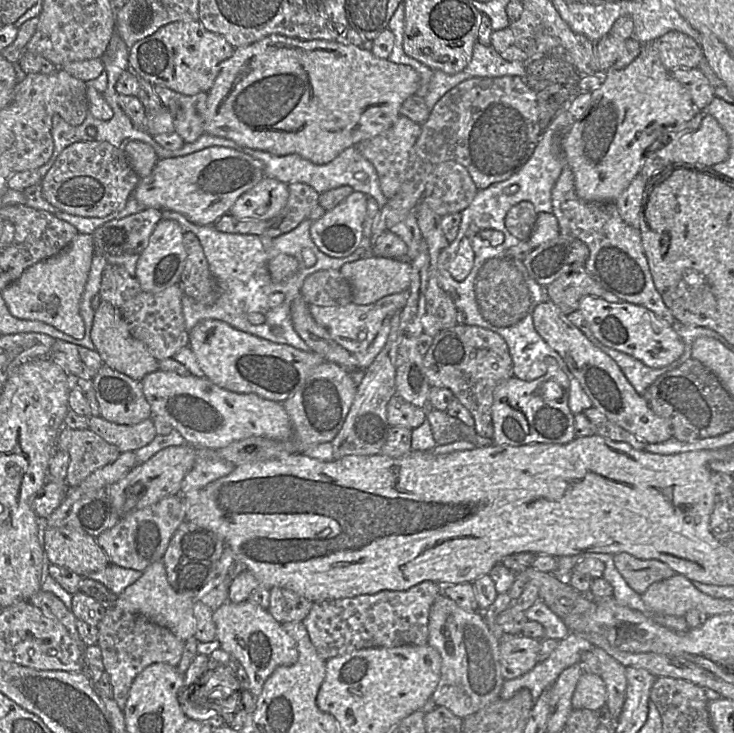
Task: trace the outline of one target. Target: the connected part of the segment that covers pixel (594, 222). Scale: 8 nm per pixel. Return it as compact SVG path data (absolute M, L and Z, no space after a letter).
M568 165L563 167L553 187L551 200L560 234L579 239L587 245L589 257L584 268L591 278L621 301L646 307L657 318L675 327L677 322L654 285L640 232L623 220L615 203L580 199L573 171Z

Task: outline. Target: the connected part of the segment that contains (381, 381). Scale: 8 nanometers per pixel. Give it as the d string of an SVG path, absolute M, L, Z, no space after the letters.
M401 312L389 318L390 333L381 352L371 365L363 370L363 378L357 386L355 398L344 421L344 424L335 438L331 441L334 460L345 456L373 456L380 454L390 429L387 421L387 404L390 398L396 395L396 359L399 346L399 328Z

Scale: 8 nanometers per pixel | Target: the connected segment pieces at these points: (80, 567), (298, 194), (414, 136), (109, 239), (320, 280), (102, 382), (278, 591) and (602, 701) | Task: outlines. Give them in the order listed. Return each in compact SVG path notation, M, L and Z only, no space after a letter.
M45 528L41 538L49 564L65 567L82 577L104 570L110 563L96 538L81 530Z
M291 183L289 198L280 213L269 220L237 219L231 214L225 214L213 225L224 233L254 234L275 238L294 230L318 204L319 194L314 188L305 183Z
M400 115L395 123L384 132L355 145L358 151L375 167L380 189L387 199L397 193L405 180L410 152L421 134L421 126L410 118Z
M146 208L104 224L92 234L95 253L105 257L121 254L139 255L146 248L151 233L161 219L161 210Z
M320 270L305 279L300 296L309 305L344 306L352 303L352 288L340 270Z
M104 364L93 380L99 413L109 422L134 425L152 418L140 381Z
M274 587L270 591L267 610L279 623L286 623L304 620L312 605L312 601L292 590Z
M582 673L573 697L573 709L589 709L603 712L607 703L607 689L602 677L597 674Z

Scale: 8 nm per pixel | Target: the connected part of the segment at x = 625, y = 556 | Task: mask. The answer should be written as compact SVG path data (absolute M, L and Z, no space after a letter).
M626 552L615 554L613 561L629 587L640 595L651 584L676 574L667 564L657 559L639 559Z

